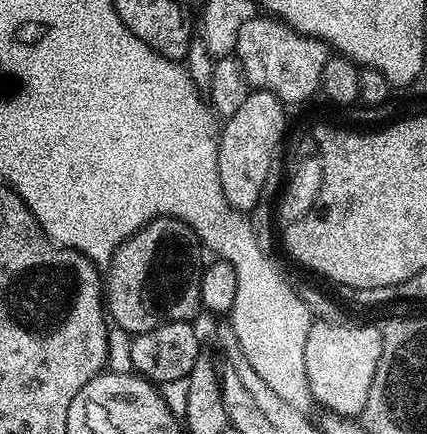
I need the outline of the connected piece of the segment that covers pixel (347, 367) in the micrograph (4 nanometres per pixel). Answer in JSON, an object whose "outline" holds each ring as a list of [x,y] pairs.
{"outline":[[[312,322],[305,341],[305,373],[309,377],[312,400],[337,415],[362,416],[369,397],[369,385],[381,357],[383,333],[376,327],[350,327],[350,322]]]}

